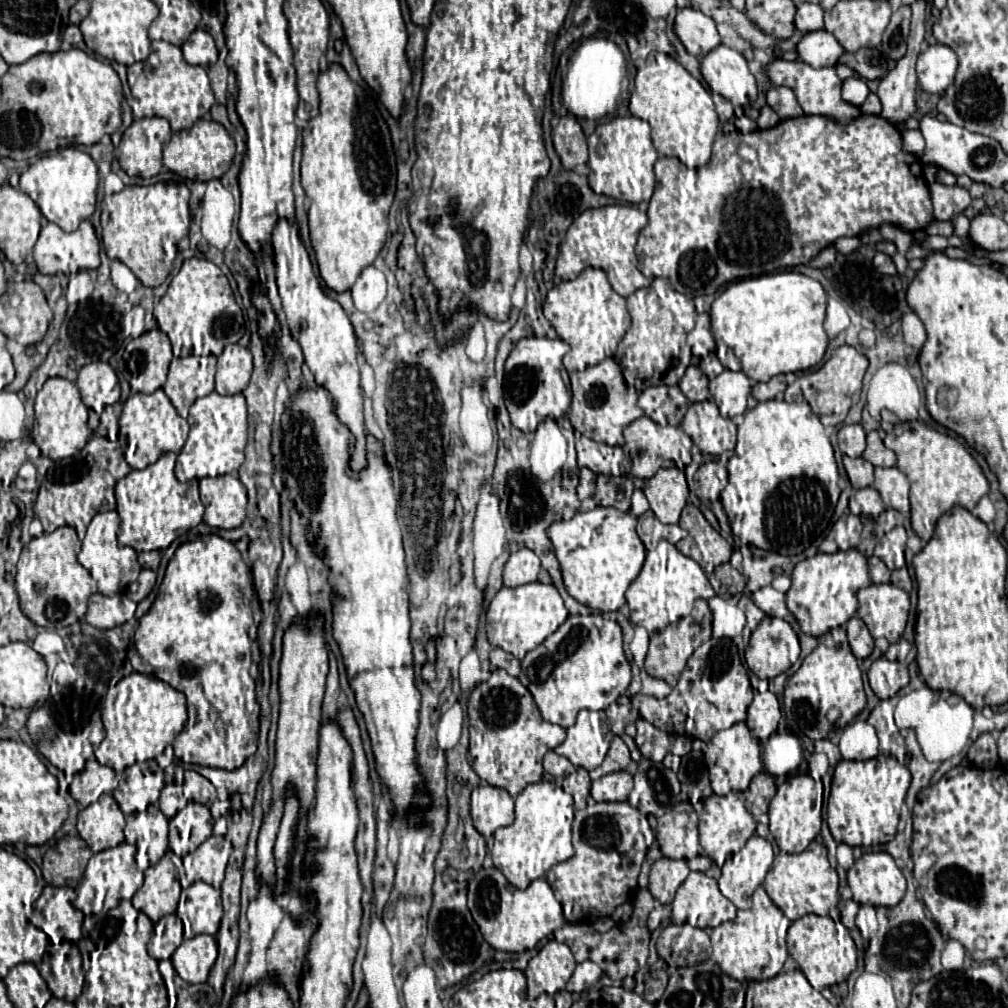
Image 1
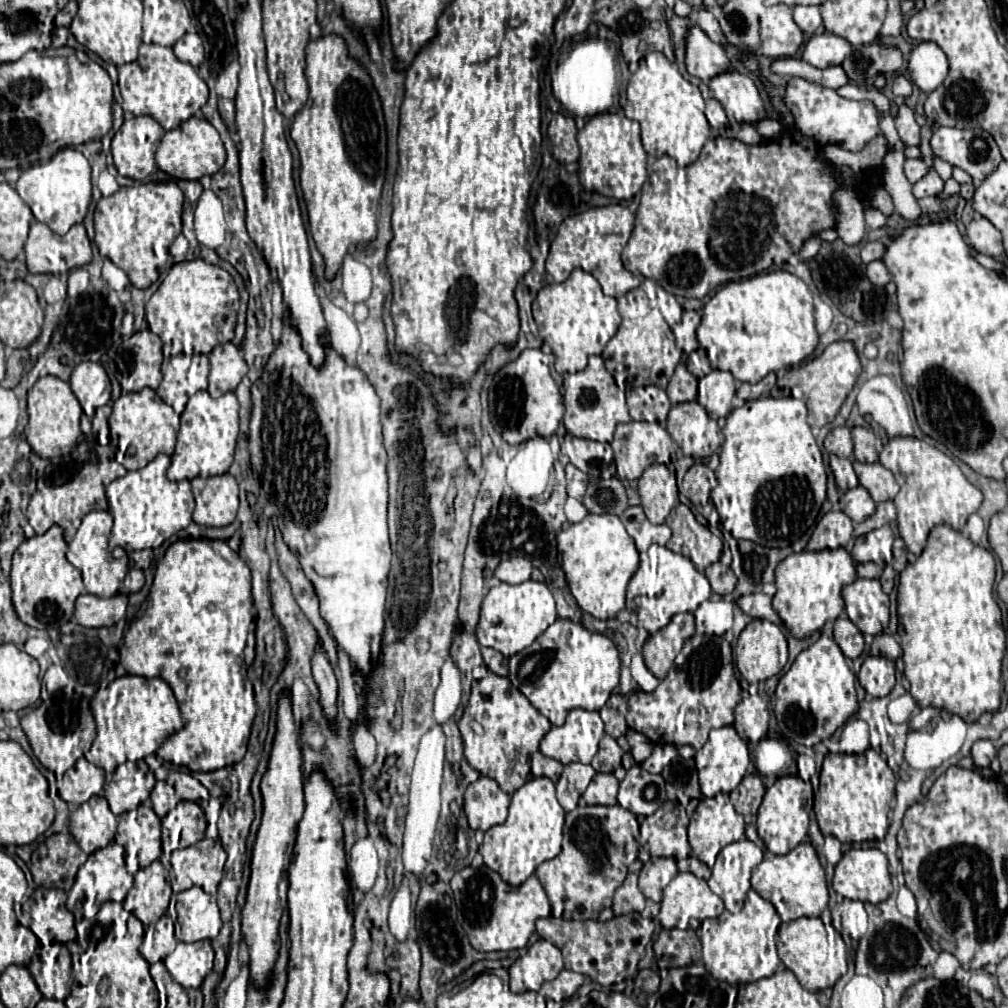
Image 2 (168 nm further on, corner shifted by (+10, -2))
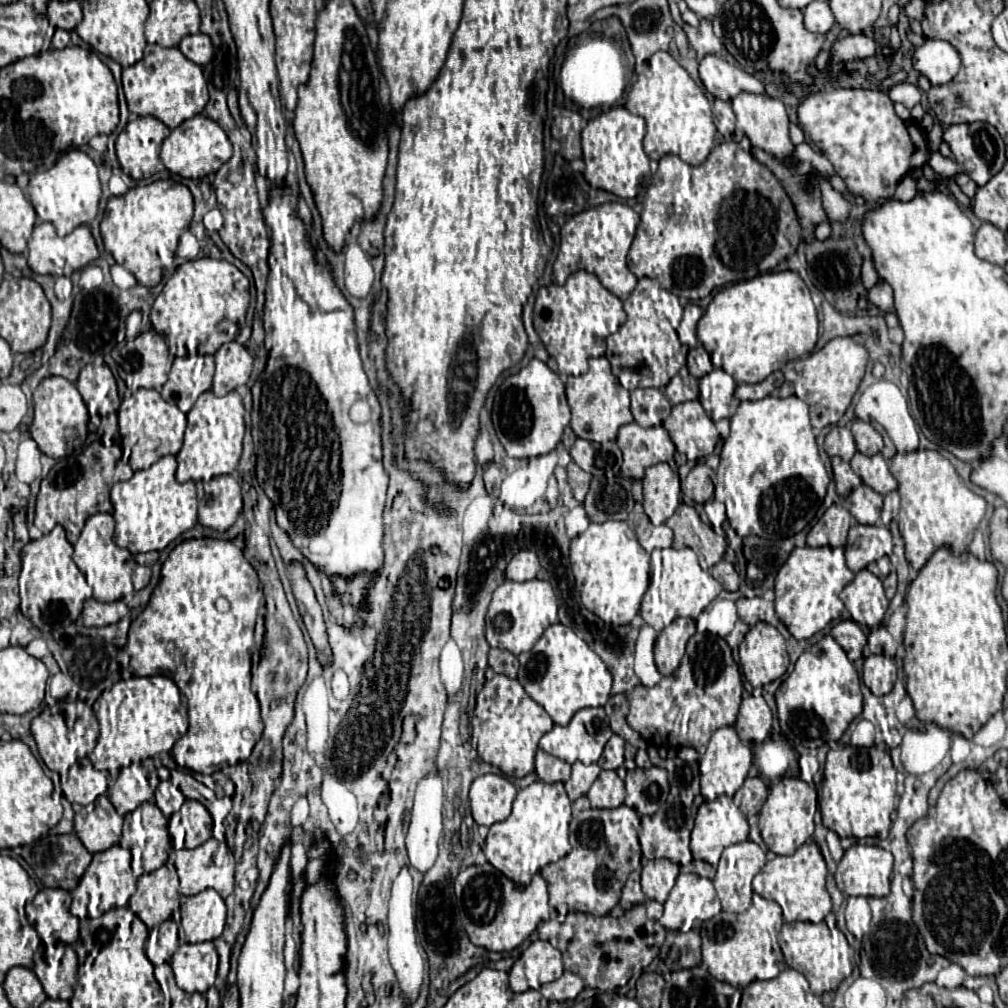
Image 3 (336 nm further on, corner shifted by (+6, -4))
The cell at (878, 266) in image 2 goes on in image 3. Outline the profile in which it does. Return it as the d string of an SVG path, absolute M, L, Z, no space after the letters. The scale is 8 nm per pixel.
M878 280L876 286L870 288L868 300L870 300L872 304L876 304L876 306L878 306L880 310L884 310L884 312L894 310L894 304L892 304L892 288L890 288L890 284L884 282L884 280Z

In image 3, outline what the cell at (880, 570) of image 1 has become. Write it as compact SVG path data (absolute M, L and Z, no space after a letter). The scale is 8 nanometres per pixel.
M886 558L879 559L877 561L877 565L876 562L872 562L872 564L868 566L868 570L870 570L870 572L874 572L876 576L883 580L891 572L891 561Z

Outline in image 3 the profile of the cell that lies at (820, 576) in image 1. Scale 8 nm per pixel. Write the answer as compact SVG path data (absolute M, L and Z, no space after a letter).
M794 548L776 574L776 614L796 640L812 638L832 620L840 618L844 610L840 592L852 580L854 572L850 572L850 568L846 566L844 548Z

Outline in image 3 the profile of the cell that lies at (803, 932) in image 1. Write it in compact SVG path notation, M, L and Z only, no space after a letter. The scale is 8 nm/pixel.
M786 922L780 930L778 944L782 948L786 964L806 976L806 980L810 982L810 990L816 996L822 996L824 992L836 990L840 986L840 982L846 978L844 970L842 970L840 952L832 946L832 938L830 938L830 930L828 930L826 922L818 922L818 924L812 924L812 922L788 924Z

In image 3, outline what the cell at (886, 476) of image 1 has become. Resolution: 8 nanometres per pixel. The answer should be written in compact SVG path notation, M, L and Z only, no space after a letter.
M860 452L854 454L852 462L850 462L852 470L862 478L862 482L866 486L870 486L872 490L876 490L878 494L888 494L892 490L898 490L898 482L896 478L890 474L888 464L884 460L882 454L874 454L874 456L864 456Z

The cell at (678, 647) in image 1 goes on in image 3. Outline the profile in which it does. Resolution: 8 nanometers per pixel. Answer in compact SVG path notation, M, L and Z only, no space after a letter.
M676 618L666 630L662 630L654 644L656 668L662 676L670 676L678 666L686 650L688 638L696 632L692 618Z

